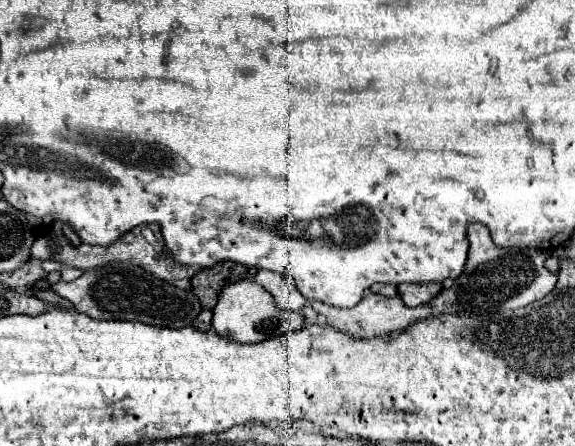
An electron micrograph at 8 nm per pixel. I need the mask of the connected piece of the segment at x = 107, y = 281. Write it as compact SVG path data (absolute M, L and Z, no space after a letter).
M112 263L98 271L84 271L82 277L70 283L56 283L52 287L60 297L74 303L74 309L86 313L94 319L120 319L120 321L140 321L156 327L186 327L200 313L200 301L184 289L178 289L166 281L160 281L150 271L130 265Z

